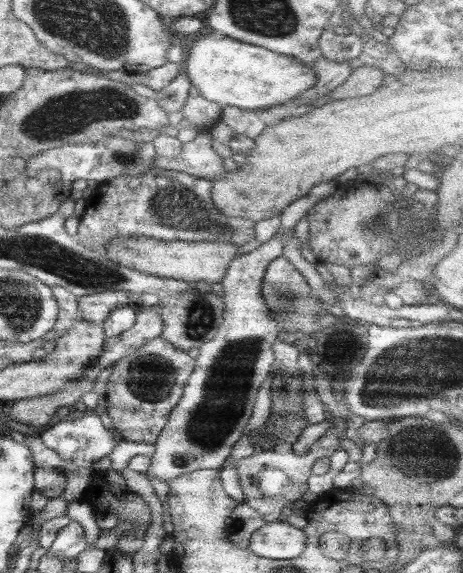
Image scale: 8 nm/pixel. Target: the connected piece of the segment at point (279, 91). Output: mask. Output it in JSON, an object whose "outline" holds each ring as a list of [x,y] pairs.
{"outline":[[[209,30],[196,34],[190,48],[185,48],[184,73],[187,75],[191,87],[197,89],[200,97],[219,106],[233,107],[244,111],[258,112],[272,105],[290,104],[297,97],[315,84],[315,75],[312,70],[299,64],[297,59],[282,56],[281,53],[261,48],[257,45],[245,44],[225,36],[215,35]]]}

